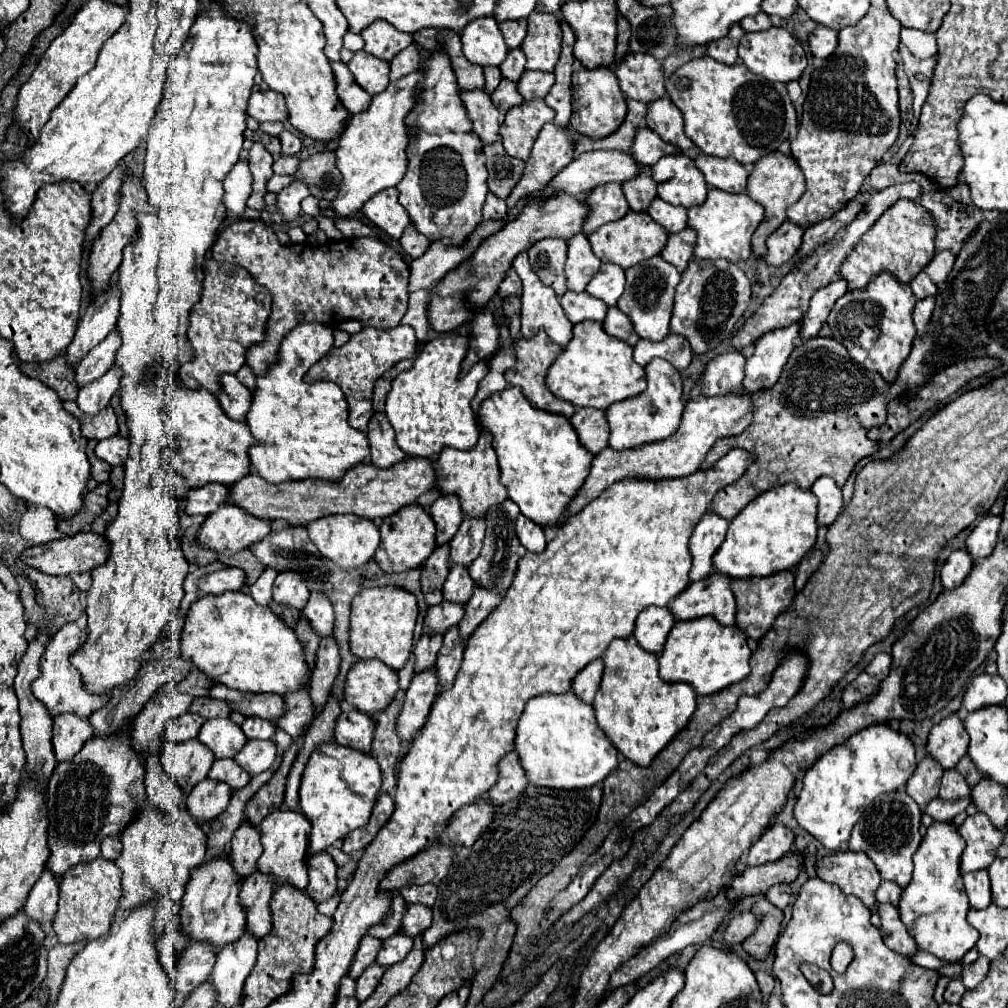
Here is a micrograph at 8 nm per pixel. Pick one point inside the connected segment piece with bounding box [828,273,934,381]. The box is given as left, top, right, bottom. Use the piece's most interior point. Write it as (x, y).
(880, 340)

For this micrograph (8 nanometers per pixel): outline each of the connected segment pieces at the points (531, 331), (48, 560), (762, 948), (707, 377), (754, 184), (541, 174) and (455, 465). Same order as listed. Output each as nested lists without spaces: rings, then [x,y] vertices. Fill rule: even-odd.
[[[522,251],[522,253],[514,259],[512,267],[516,269],[516,273],[520,275],[522,285],[524,285],[524,293],[522,293],[522,329],[520,329],[522,337],[524,337],[524,339],[530,339],[530,337],[534,337],[534,335],[538,333],[538,329],[544,329],[544,331],[548,333],[548,337],[550,337],[556,345],[566,347],[568,341],[572,339],[572,329],[574,329],[574,325],[572,325],[572,321],[566,317],[566,313],[564,313],[564,309],[562,309],[562,305],[560,305],[560,301],[558,301],[558,295],[556,295],[552,289],[548,289],[546,285],[542,285],[542,281],[538,281],[536,273],[532,271],[532,267],[530,267],[530,263],[528,263],[528,253],[526,253],[526,251]]]
[[[82,531],[82,533],[76,533],[74,537],[64,537],[64,539],[58,539],[58,541],[52,541],[52,543],[30,547],[22,553],[22,561],[40,569],[42,573],[48,573],[48,575],[84,573],[84,571],[92,571],[92,569],[106,563],[108,551],[110,551],[108,545],[110,543],[106,541],[104,535],[98,535],[98,533],[92,533],[92,531],[86,531],[86,533]]]
[[[758,897],[752,911],[758,917],[758,929],[744,941],[744,949],[756,959],[764,959],[780,935],[784,913],[766,901],[766,897]]]
[[[730,351],[706,363],[702,373],[702,395],[728,395],[740,391],[744,379],[746,357],[740,351]]]
[[[774,151],[764,155],[760,161],[756,161],[750,177],[748,177],[748,187],[746,193],[760,205],[764,205],[766,209],[766,217],[764,221],[758,225],[758,229],[754,231],[752,237],[752,251],[756,257],[766,253],[766,239],[770,233],[774,233],[778,229],[778,225],[786,219],[786,209],[790,205],[794,205],[796,201],[800,201],[800,197],[806,193],[806,179],[802,169],[798,167],[796,159],[792,159],[792,155],[786,155],[782,151]]]
[[[546,123],[538,133],[538,139],[532,147],[530,159],[526,161],[526,169],[518,185],[506,199],[508,207],[514,207],[522,197],[530,193],[542,191],[548,181],[574,159],[574,149],[576,145],[570,141],[568,129]]]
[[[478,425],[478,429],[480,429],[478,443],[470,451],[460,451],[460,449],[454,449],[454,447],[444,447],[440,457],[434,463],[436,465],[436,473],[438,473],[436,485],[442,489],[444,495],[456,493],[460,497],[462,511],[468,517],[480,517],[492,505],[498,505],[500,501],[504,501],[508,497],[504,485],[500,483],[496,453],[494,453],[494,449],[490,445],[492,433],[488,433],[488,429],[482,427],[482,425]]]

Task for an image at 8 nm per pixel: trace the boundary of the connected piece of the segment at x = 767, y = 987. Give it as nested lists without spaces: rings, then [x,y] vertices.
[[[756,971],[756,981],[758,981],[758,985],[760,985],[762,995],[768,999],[768,997],[772,995],[772,991],[774,991],[774,977],[772,977],[772,973]]]

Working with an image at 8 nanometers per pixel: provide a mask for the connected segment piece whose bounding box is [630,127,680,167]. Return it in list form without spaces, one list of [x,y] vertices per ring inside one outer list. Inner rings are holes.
[[[648,127],[636,129],[636,135],[634,135],[634,141],[632,141],[632,147],[630,147],[630,155],[642,167],[652,167],[652,165],[658,163],[660,157],[670,155],[670,153],[678,153],[678,151],[680,149],[664,143],[662,137]]]

